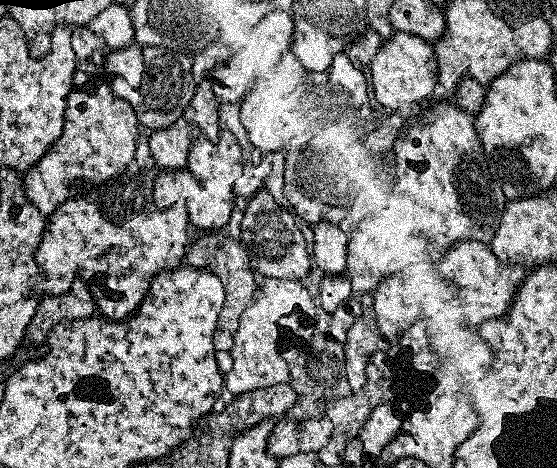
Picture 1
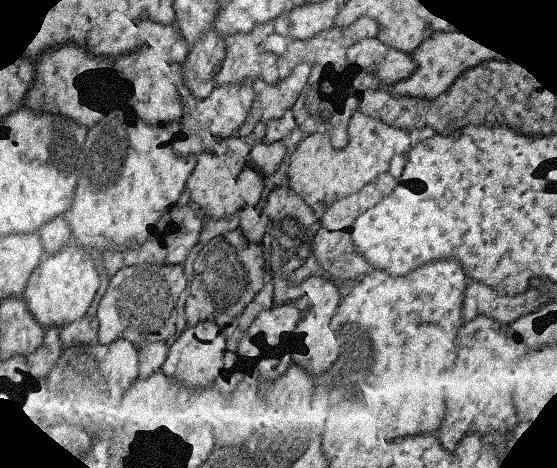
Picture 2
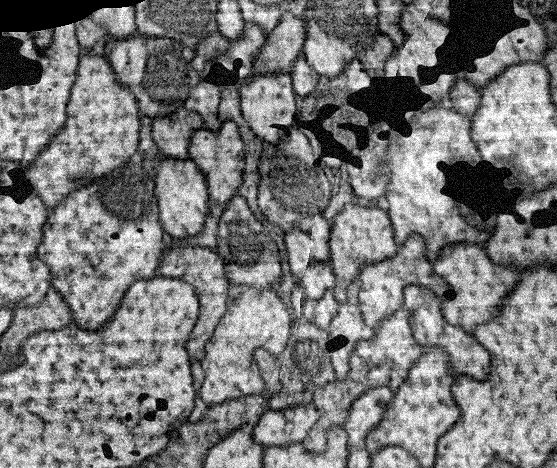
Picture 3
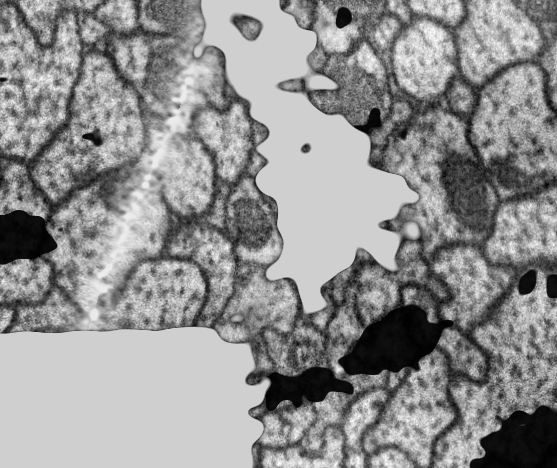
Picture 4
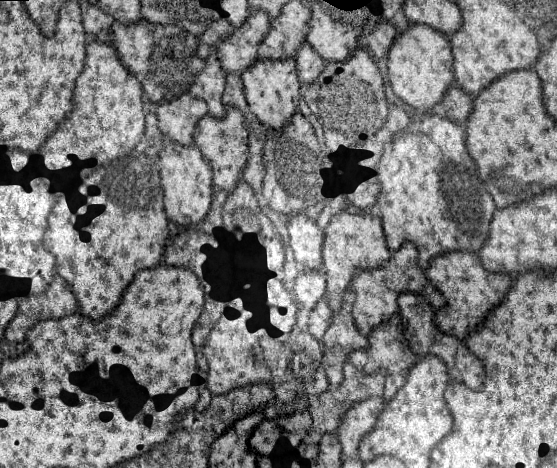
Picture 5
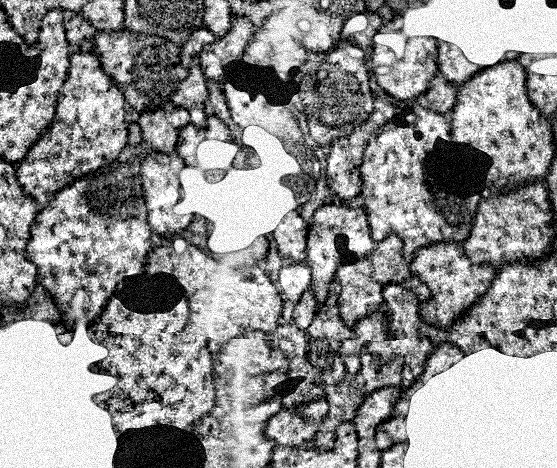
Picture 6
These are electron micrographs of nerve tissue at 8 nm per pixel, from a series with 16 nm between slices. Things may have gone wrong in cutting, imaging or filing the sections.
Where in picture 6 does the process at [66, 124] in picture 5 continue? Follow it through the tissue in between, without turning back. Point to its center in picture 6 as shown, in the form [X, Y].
[89, 130]

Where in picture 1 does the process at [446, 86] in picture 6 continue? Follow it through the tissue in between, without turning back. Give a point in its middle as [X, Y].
[471, 97]

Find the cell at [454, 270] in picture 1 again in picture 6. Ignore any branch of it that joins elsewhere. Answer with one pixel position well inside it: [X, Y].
[456, 283]

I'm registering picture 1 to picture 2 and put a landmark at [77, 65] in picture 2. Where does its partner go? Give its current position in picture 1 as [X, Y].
[552, 243]

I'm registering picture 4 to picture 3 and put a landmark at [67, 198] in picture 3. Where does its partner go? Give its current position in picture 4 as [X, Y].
[69, 197]

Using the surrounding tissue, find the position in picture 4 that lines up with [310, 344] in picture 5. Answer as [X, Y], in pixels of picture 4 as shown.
[313, 335]

